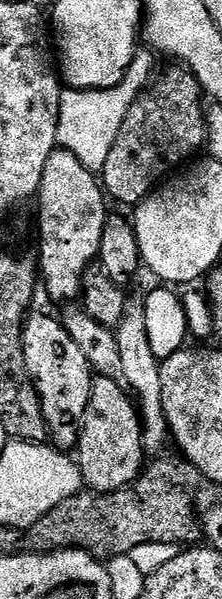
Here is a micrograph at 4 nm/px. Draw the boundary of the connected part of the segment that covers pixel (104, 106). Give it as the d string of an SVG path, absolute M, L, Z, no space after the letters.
M142 47L134 54L124 79L115 89L63 88L58 120L59 146L72 151L72 155L76 155L76 159L80 159L88 171L101 174L108 159L108 151L112 151L112 143L116 143L116 135L120 135L120 123L124 123L124 115L128 115L138 96L146 92L155 76L153 73L154 57L146 47Z

